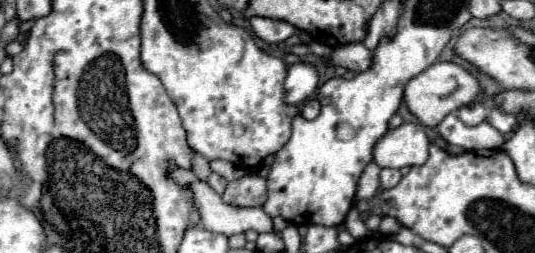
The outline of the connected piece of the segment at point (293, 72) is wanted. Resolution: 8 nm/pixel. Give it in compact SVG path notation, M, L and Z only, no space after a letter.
M310 63L290 65L284 87L286 87L286 103L290 103L290 105L304 103L318 87L316 67Z

